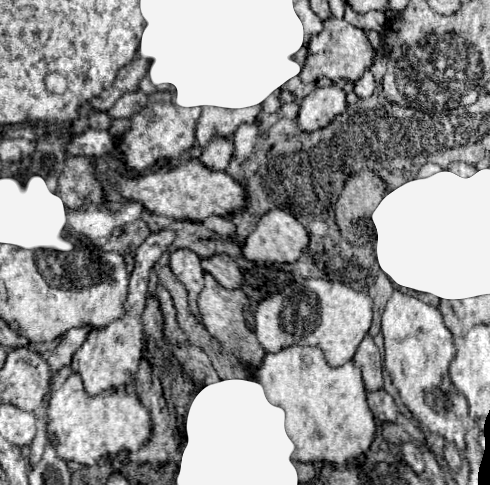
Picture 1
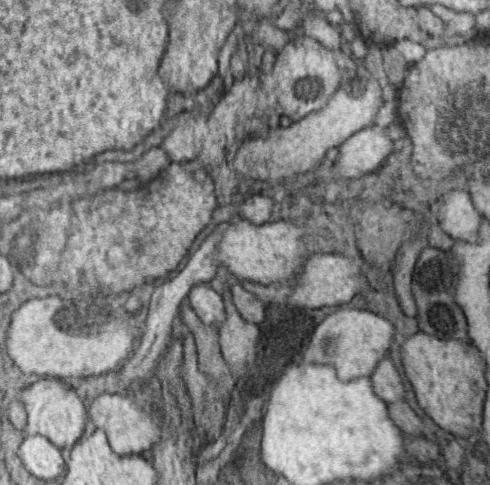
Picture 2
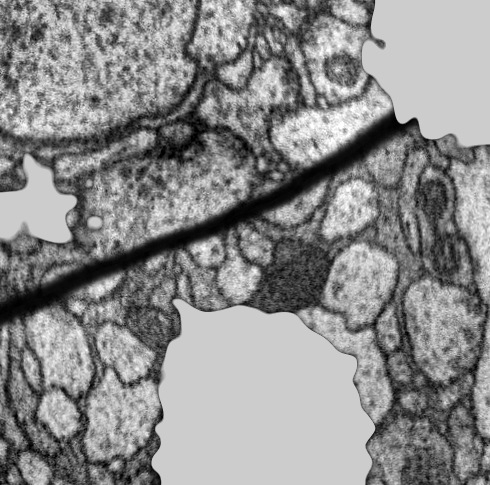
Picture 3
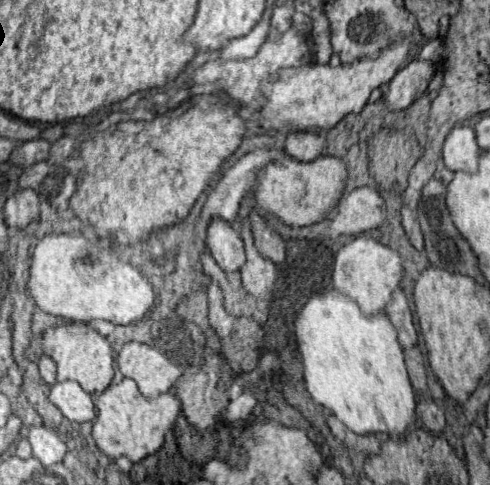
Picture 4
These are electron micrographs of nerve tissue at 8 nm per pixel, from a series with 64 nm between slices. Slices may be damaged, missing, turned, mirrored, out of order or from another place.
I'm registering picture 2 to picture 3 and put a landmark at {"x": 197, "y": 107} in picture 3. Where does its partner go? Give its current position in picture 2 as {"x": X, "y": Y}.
{"x": 162, "y": 142}

